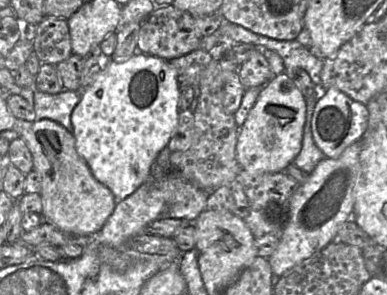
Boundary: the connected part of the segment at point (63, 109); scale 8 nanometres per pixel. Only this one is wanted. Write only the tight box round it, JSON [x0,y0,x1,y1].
[33,90,81,134]

